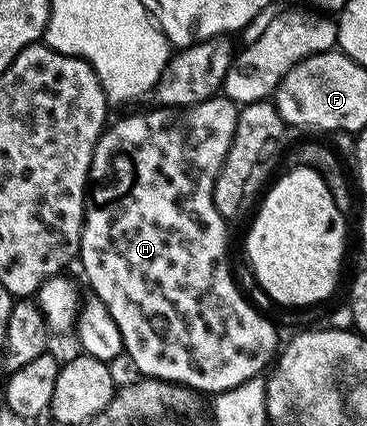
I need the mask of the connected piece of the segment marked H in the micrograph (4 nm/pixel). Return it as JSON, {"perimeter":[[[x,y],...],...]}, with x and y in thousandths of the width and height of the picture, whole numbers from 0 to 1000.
{"perimeter":[[[578,228],[512,251],[433,246],[420,254],[425,261],[379,261],[371,270],[346,270],[338,279],[319,282],[316,289],[311,282],[283,305],[259,345],[253,383],[256,418],[264,415],[270,423],[262,430],[256,423],[237,451],[226,491],[226,545],[210,601],[213,615],[226,615],[226,636],[237,643],[240,669],[259,681],[251,683],[256,700],[286,711],[286,723],[297,725],[297,735],[316,754],[335,793],[343,840],[357,840],[360,857],[379,869],[376,878],[406,890],[444,890],[452,899],[496,899],[501,908],[518,908],[523,918],[545,923],[621,918],[668,894],[714,883],[755,833],[747,763],[722,742],[703,739],[673,714],[670,697],[651,685],[651,674],[640,667],[638,650],[629,648],[629,617],[619,610],[621,526],[602,509],[602,500],[591,500],[591,481],[580,472],[580,444],[597,413],[597,399],[624,359],[624,340],[640,319],[640,300],[627,286],[597,289],[591,235],[594,230]]]}

